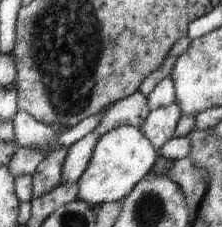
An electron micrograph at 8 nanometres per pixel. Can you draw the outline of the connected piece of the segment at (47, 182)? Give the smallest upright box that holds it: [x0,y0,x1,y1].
[34,147,70,197]

